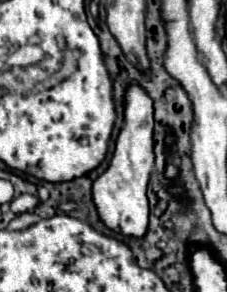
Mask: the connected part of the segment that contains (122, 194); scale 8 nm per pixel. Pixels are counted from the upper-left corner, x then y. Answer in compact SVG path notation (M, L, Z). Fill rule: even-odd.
M131 84L125 92L125 124L115 140L115 152L109 168L93 182L93 202L101 222L123 236L143 238L149 228L147 184L153 170L153 100L139 86Z

